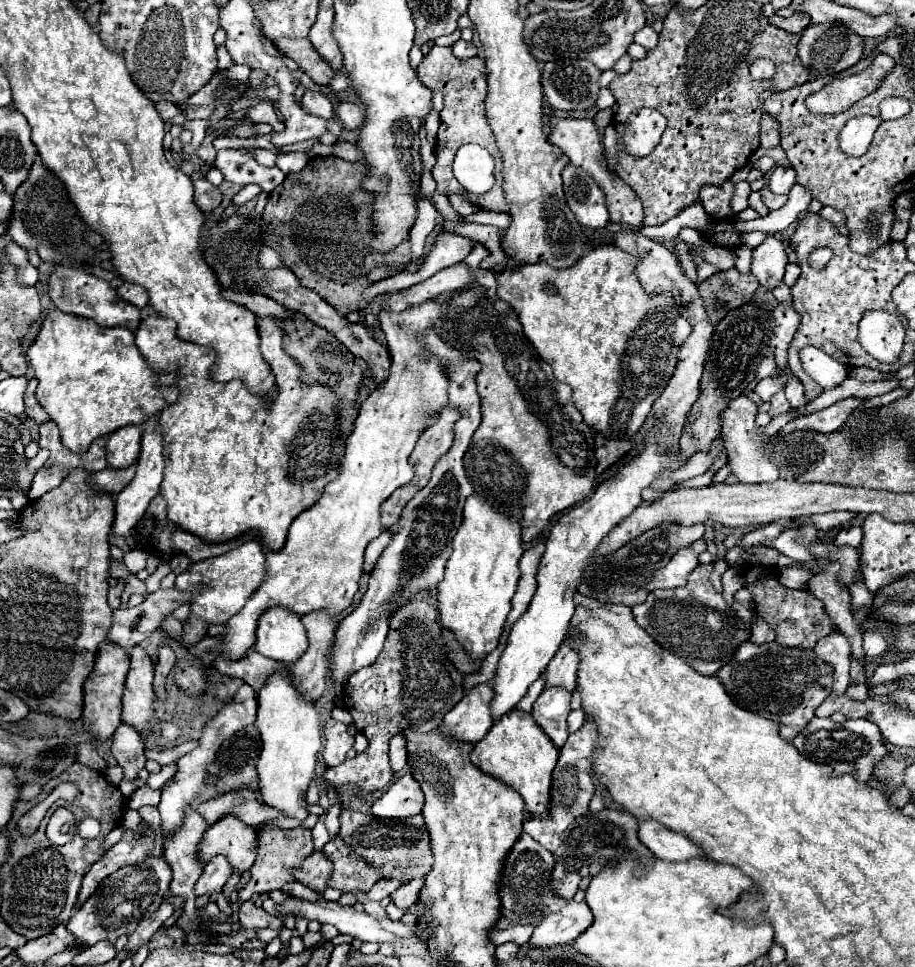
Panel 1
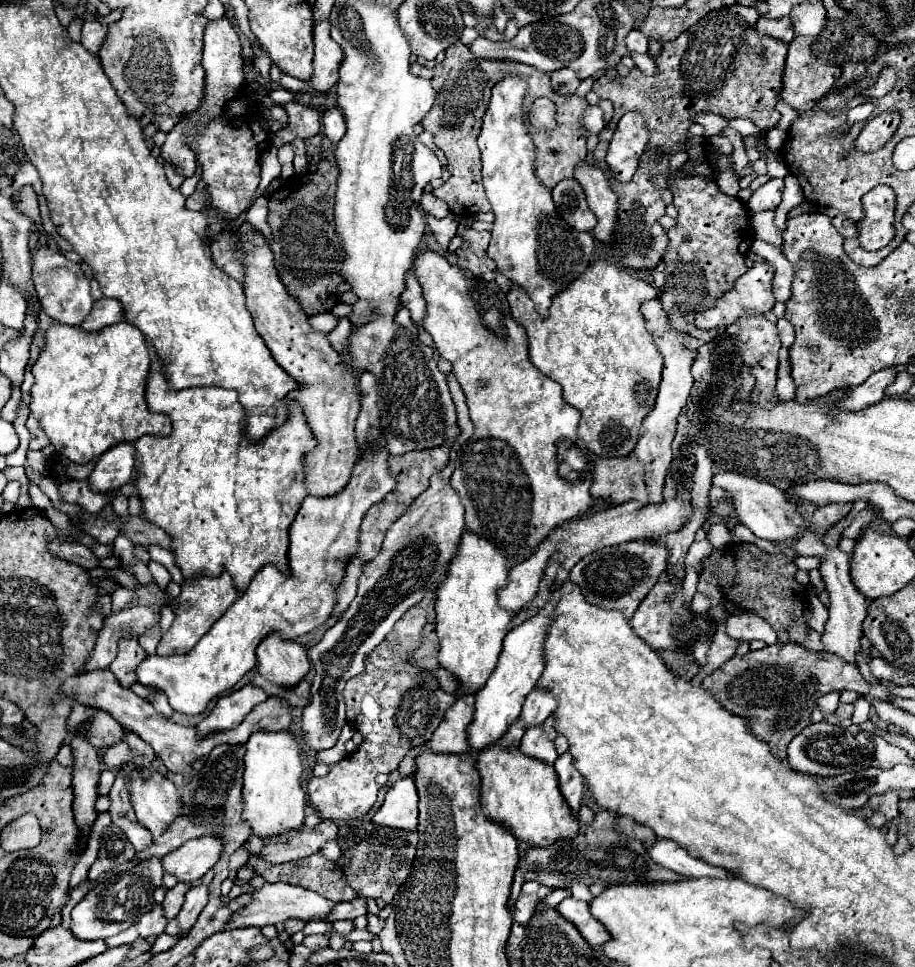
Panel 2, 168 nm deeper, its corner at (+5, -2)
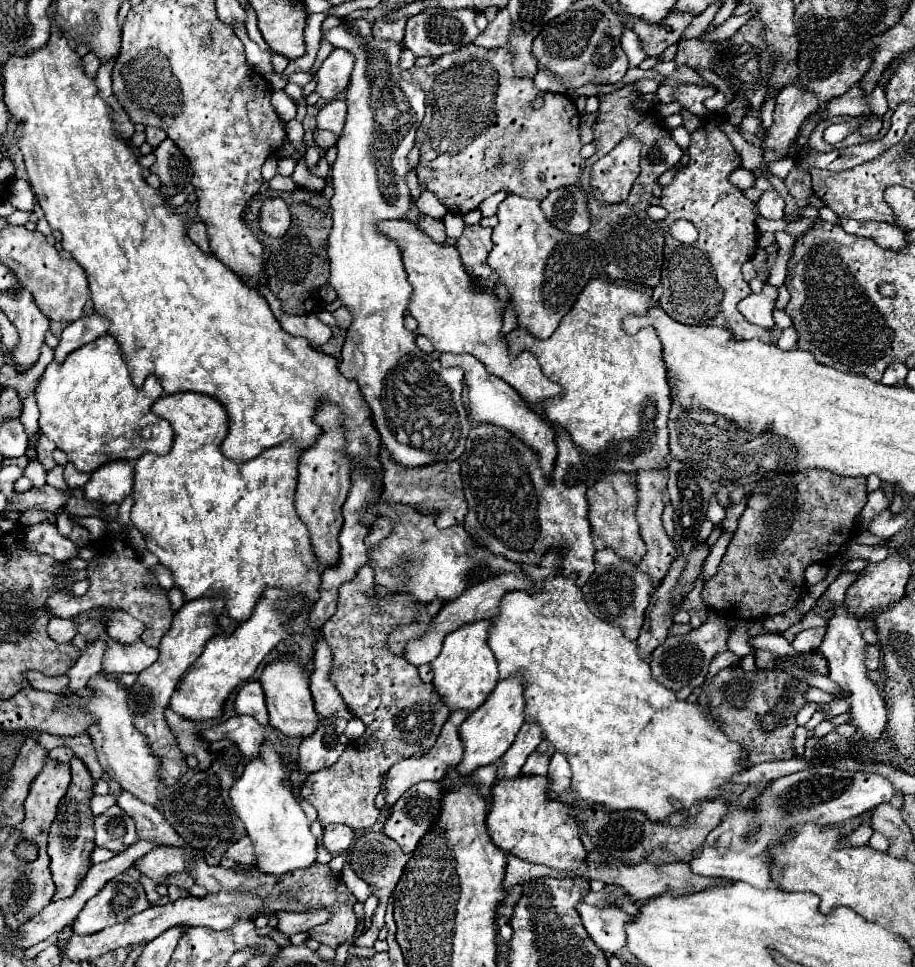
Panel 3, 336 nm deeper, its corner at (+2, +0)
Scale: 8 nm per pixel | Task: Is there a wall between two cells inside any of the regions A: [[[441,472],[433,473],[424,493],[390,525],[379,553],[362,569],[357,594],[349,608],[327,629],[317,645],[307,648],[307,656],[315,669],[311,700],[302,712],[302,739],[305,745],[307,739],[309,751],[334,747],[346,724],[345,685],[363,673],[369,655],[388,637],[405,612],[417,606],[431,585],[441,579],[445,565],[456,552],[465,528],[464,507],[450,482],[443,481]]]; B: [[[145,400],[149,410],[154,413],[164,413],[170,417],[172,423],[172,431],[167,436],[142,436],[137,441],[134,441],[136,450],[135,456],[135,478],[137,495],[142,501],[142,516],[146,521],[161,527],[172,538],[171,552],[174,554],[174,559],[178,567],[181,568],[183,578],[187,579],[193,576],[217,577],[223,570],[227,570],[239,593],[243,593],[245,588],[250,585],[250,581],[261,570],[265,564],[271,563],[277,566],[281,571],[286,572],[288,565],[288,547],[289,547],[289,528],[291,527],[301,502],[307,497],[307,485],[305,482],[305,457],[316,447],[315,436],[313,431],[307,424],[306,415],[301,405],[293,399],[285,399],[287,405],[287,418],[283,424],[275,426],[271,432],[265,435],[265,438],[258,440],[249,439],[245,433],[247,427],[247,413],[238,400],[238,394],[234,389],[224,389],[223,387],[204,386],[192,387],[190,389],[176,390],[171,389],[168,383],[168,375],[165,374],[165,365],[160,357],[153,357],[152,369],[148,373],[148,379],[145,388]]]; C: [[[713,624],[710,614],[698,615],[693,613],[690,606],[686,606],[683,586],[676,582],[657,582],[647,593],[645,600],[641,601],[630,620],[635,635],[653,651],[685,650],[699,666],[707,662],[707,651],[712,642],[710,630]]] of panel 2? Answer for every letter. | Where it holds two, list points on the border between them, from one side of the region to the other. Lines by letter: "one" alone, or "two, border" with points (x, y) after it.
A: one
B: one
C: one

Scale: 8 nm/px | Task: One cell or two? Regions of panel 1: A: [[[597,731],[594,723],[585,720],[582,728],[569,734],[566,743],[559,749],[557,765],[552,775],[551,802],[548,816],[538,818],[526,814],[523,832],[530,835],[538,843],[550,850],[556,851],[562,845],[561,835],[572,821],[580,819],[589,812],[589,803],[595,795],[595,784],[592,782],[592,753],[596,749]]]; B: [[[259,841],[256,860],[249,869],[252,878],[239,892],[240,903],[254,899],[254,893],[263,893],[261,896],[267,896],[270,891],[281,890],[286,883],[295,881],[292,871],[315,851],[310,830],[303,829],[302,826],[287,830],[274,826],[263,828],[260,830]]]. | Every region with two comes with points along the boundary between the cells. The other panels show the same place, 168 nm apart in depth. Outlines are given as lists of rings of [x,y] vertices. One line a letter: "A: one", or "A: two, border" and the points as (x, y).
A: one
B: one

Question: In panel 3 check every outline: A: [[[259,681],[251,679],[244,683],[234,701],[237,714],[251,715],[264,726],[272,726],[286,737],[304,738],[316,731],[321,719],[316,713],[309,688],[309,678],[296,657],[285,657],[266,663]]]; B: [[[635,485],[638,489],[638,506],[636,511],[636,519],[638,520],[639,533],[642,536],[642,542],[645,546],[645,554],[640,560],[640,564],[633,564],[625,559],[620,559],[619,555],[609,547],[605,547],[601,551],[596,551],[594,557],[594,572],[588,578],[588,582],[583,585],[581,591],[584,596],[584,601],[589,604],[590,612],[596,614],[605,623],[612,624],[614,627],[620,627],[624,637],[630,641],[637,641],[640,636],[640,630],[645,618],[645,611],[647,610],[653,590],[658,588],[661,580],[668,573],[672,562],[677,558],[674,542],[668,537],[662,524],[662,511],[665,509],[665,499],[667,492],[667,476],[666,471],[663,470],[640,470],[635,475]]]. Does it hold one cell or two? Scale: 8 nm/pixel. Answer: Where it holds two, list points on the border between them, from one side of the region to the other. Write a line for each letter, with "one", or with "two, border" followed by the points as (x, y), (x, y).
A: two, border (259, 681), (263, 689), (269, 724)
B: two, border (637, 565), (640, 571), (651, 577), (655, 587)

